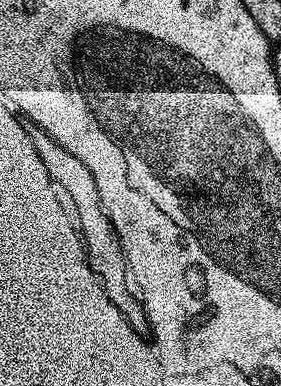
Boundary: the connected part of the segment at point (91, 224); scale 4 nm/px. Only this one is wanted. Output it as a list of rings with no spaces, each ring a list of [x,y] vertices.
[[[33,126],[29,128],[29,133],[31,142],[35,142],[35,150],[39,153],[43,166],[47,166],[47,174],[67,200],[69,195],[68,203],[71,208],[73,203],[72,211],[75,213],[75,223],[81,234],[81,242],[85,245],[85,257],[89,259],[93,273],[101,280],[107,298],[111,298],[111,302],[119,306],[126,324],[140,330],[148,329],[147,314],[141,309],[141,301],[131,287],[123,246],[103,210],[103,202],[99,202],[99,190],[95,186],[95,177],[91,175],[91,170],[87,170],[87,166],[83,166],[83,162],[79,162],[79,158],[74,158],[68,150],[63,150],[63,146],[59,146],[59,142],[55,142],[55,138],[48,136],[43,129]]]

